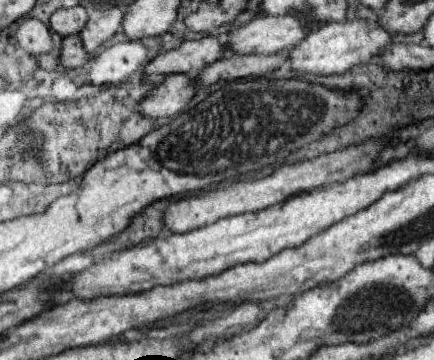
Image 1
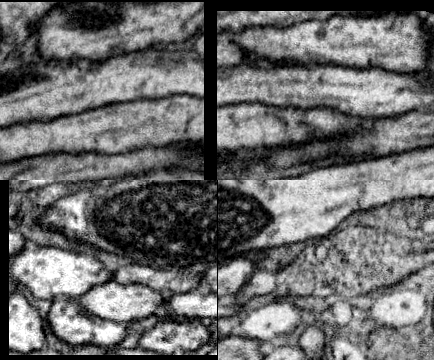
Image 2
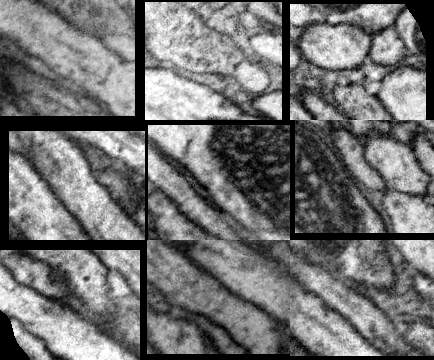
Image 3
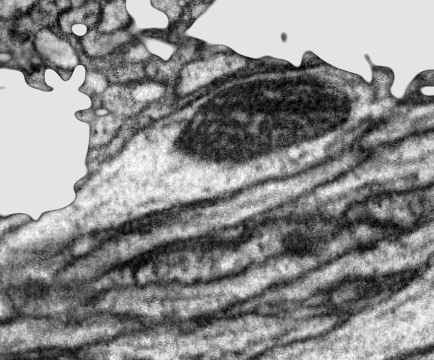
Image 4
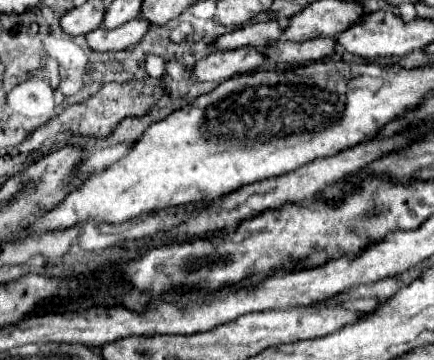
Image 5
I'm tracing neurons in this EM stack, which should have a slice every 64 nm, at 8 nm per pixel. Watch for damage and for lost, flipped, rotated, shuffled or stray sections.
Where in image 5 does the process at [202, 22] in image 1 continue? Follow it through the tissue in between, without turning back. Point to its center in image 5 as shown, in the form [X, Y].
[237, 10]

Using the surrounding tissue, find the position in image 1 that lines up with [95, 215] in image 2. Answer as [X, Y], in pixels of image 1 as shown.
[332, 106]

